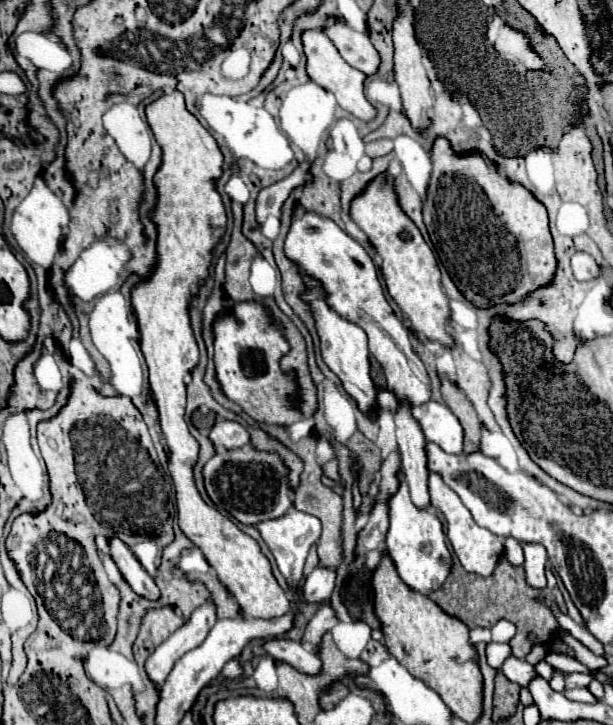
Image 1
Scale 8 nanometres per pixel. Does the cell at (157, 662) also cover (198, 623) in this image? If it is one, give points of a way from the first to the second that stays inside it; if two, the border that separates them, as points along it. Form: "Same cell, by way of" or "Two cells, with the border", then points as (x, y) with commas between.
Same cell, by way of (179, 640)

